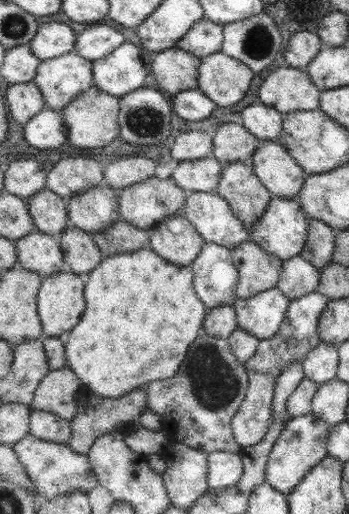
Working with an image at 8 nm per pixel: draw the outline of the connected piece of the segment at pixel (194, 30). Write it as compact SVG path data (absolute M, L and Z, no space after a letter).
M206 18L199 20L189 30L177 47L197 57L207 57L222 50L225 42L225 25Z

